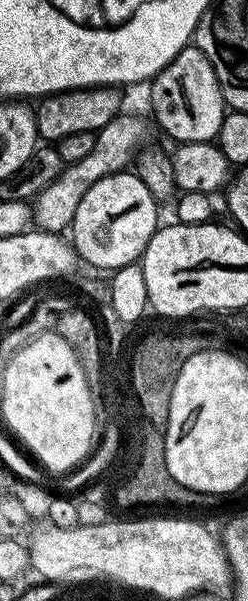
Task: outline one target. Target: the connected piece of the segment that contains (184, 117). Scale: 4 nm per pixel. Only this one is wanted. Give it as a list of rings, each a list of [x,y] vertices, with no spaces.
[[[191,43],[180,50],[169,65],[153,78],[150,87],[150,105],[154,108],[154,117],[174,143],[213,142],[217,138],[224,116],[222,92],[212,63],[208,63],[204,51],[200,51],[197,45]]]

